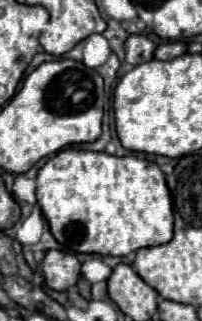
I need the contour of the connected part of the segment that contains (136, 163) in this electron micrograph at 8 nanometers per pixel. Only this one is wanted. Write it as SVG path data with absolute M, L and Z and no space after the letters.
M62 150L52 156L36 176L36 198L42 208L52 236L68 252L102 254L102 256L126 256L146 246L160 246L172 240L172 202L166 188L164 174L160 168L148 160L134 156L110 156L104 152L86 150Z

